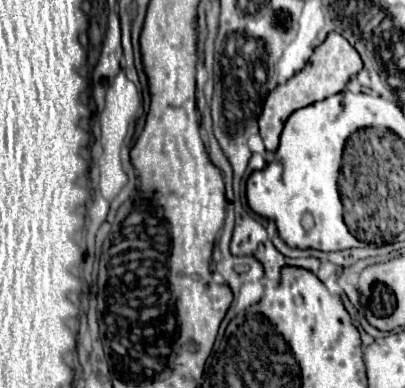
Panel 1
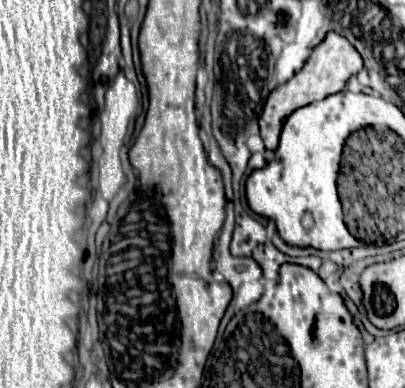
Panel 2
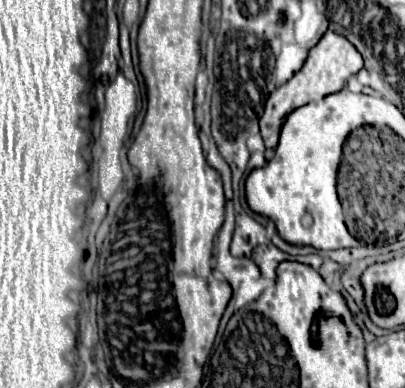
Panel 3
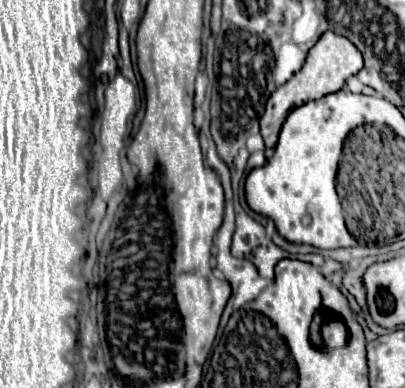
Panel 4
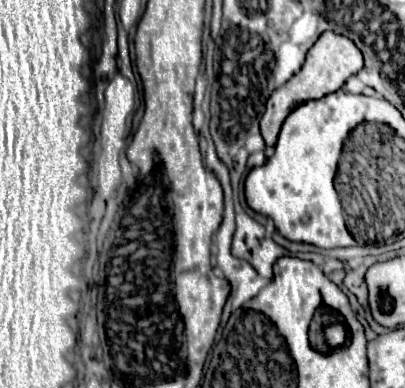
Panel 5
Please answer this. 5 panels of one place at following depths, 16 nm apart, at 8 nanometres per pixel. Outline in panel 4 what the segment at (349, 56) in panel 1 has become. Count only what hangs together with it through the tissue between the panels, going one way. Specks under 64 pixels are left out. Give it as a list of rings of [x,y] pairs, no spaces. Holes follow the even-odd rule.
[[[324,32],[320,36],[320,40],[310,48],[310,52],[306,56],[306,62],[300,68],[300,72],[296,72],[286,84],[282,84],[280,88],[276,88],[270,94],[270,98],[266,102],[266,112],[260,120],[260,130],[262,130],[262,138],[264,138],[266,146],[268,148],[276,146],[280,128],[282,128],[286,116],[294,108],[298,108],[298,106],[302,106],[310,100],[320,100],[326,94],[338,92],[352,74],[362,70],[362,66],[364,66],[364,62],[362,62],[360,50],[346,36],[340,36],[340,34],[334,34],[334,32]]]

